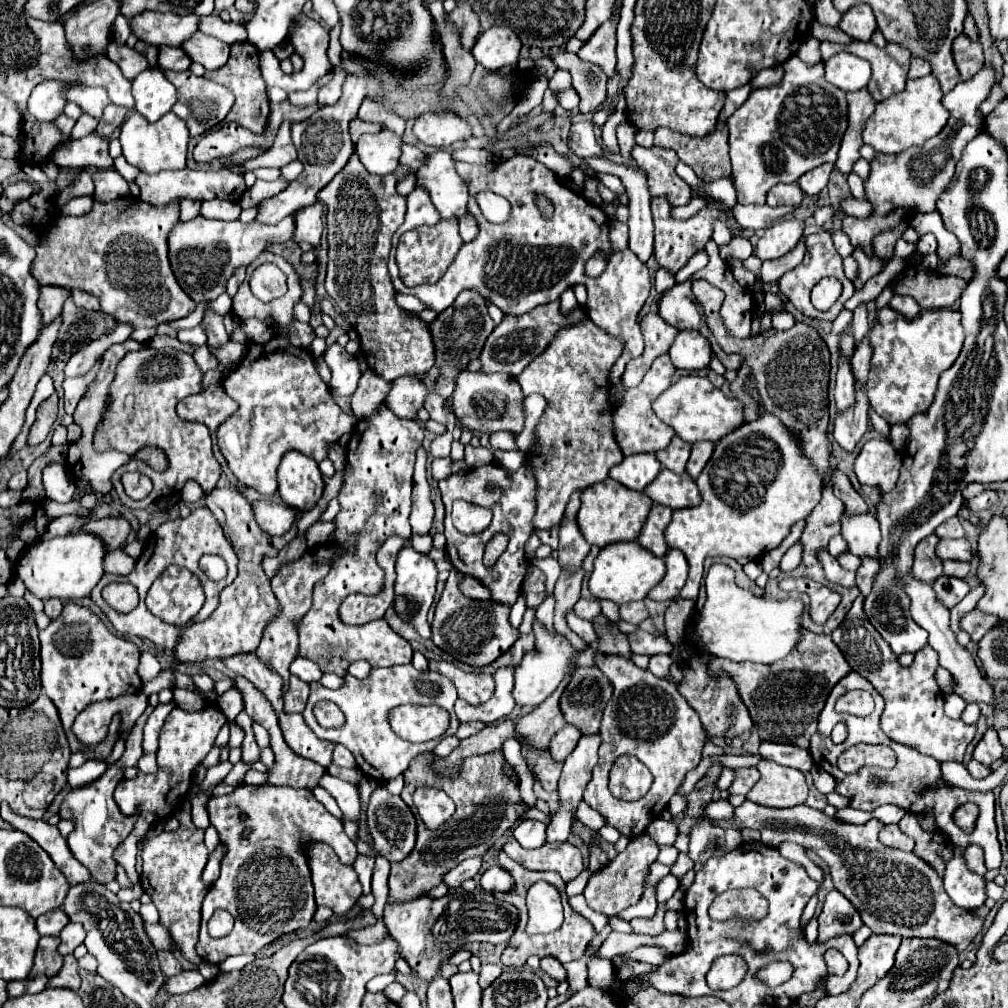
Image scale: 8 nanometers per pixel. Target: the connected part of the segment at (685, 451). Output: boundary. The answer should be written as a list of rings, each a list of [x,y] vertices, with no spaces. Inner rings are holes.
[[[674,436],[674,440],[670,442],[668,448],[664,448],[662,452],[656,452],[656,458],[660,460],[660,464],[672,472],[684,472],[686,462],[690,458],[690,444],[686,444],[684,440],[680,440],[678,436]]]

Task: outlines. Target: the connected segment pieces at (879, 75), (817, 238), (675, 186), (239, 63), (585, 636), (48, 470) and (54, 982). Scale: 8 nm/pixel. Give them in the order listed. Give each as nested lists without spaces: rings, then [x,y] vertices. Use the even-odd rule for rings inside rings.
[[[828,40],[820,42],[822,60],[828,60],[838,52],[856,54],[872,64],[872,78],[868,84],[868,92],[874,98],[874,102],[880,102],[904,90],[908,64],[912,56],[900,44],[888,44],[886,48],[878,48],[872,42],[856,42],[856,40],[852,40],[850,44],[834,44]]]
[[[820,230],[820,232],[812,234],[812,236],[806,236],[806,246],[808,246],[806,260],[804,260],[798,268],[794,268],[794,270],[786,272],[786,276],[782,276],[782,280],[778,282],[778,284],[780,284],[780,290],[782,290],[782,294],[792,302],[792,306],[794,306],[796,310],[800,310],[804,316],[810,316],[810,318],[816,318],[816,320],[834,320],[834,318],[842,312],[844,302],[846,302],[848,298],[852,298],[852,294],[854,294],[854,284],[844,276],[842,258],[840,258],[840,254],[836,252],[836,248],[834,248],[834,244],[832,244],[832,234],[830,234],[830,232]],[[824,276],[836,276],[836,278],[842,282],[842,286],[844,286],[842,298],[838,298],[838,302],[836,302],[836,304],[832,306],[832,310],[828,310],[828,312],[816,310],[816,308],[812,306],[812,302],[810,302],[810,290],[812,290],[812,286],[814,286],[820,278],[824,278]]]
[[[636,144],[632,148],[632,160],[640,168],[646,168],[648,188],[652,196],[668,196],[672,206],[686,206],[690,202],[690,188],[676,174],[675,168],[679,158],[672,150],[660,146],[644,148]]]
[[[236,42],[236,44],[232,44],[232,52],[230,52],[230,60],[228,60],[228,64],[222,66],[220,70],[210,72],[208,76],[210,76],[214,82],[218,82],[218,84],[230,88],[230,92],[234,92],[234,96],[236,96],[234,108],[230,110],[230,114],[228,114],[220,124],[223,124],[224,122],[238,122],[238,124],[246,126],[246,128],[252,130],[252,132],[264,132],[266,122],[268,122],[268,114],[270,114],[270,102],[268,102],[268,96],[266,96],[266,84],[264,84],[264,80],[262,80],[262,76],[260,76],[258,50],[256,50],[252,44],[248,44],[248,42]]]
[[[568,612],[566,614],[566,620],[568,620],[568,626],[582,638],[582,640],[586,640],[586,642],[592,642],[592,640],[596,640],[596,634],[594,634],[594,628],[592,628],[592,624],[590,622],[586,622],[586,620],[582,620],[580,616],[576,616],[574,612]]]
[[[50,464],[44,468],[44,488],[46,496],[56,502],[70,502],[76,492],[70,470],[60,464]]]
[[[66,956],[62,970],[60,970],[56,976],[50,978],[48,986],[50,986],[50,988],[70,988],[70,990],[78,990],[80,986],[74,986],[74,984],[80,984],[78,960],[76,960],[74,956]]]

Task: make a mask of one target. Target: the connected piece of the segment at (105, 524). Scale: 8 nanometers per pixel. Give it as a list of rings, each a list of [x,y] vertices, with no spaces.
[[[110,516],[110,518],[92,520],[82,530],[84,532],[98,532],[102,536],[102,540],[106,540],[106,548],[114,550],[114,548],[122,548],[122,544],[126,542],[132,528],[126,518]]]

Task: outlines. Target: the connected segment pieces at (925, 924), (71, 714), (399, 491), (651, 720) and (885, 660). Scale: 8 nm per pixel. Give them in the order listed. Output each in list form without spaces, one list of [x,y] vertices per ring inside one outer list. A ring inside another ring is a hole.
[[[746,800],[740,808],[734,808],[734,816],[730,820],[710,818],[710,824],[724,830],[758,830],[762,834],[762,842],[774,848],[780,844],[780,840],[790,840],[804,846],[808,852],[816,852],[830,868],[834,888],[854,904],[862,916],[862,922],[874,934],[938,938],[954,944],[958,952],[962,952],[982,930],[990,912],[988,906],[970,912],[966,912],[966,908],[958,908],[950,896],[946,896],[942,878],[928,862],[914,852],[888,848],[878,840],[884,824],[876,818],[868,820],[866,824],[848,824],[810,806],[778,810]]]
[[[66,602],[62,614],[54,618],[46,630],[40,630],[40,644],[42,694],[56,704],[70,748],[80,750],[82,746],[72,732],[72,724],[90,702],[142,690],[142,680],[136,672],[140,650],[136,644],[120,636],[112,636],[90,608],[78,606],[76,602]]]
[[[380,404],[378,414],[372,414],[370,418],[358,420],[358,424],[352,430],[352,438],[348,442],[348,462],[346,462],[346,482],[338,494],[340,500],[340,514],[336,516],[336,532],[332,538],[348,548],[348,554],[338,558],[332,564],[332,570],[326,578],[322,578],[313,590],[313,603],[308,614],[296,624],[298,638],[300,638],[300,656],[308,658],[318,664],[318,668],[326,672],[334,672],[338,676],[348,674],[348,666],[356,660],[368,660],[372,668],[382,668],[382,666],[394,666],[394,664],[410,664],[412,660],[412,648],[410,642],[398,636],[386,618],[377,619],[376,622],[369,622],[364,625],[342,624],[338,616],[338,606],[342,600],[354,592],[360,594],[380,594],[384,588],[384,570],[376,562],[376,552],[378,548],[386,542],[388,536],[400,536],[400,538],[410,538],[410,510],[412,510],[412,474],[414,474],[414,462],[416,462],[416,450],[422,446],[424,440],[424,428],[420,426],[418,420],[406,420],[398,418],[386,404]]]
[[[598,656],[598,668],[610,678],[614,694],[604,710],[600,728],[600,760],[590,784],[586,786],[584,802],[606,816],[608,824],[620,830],[620,834],[634,838],[646,830],[646,824],[662,816],[670,798],[678,792],[686,772],[698,766],[706,732],[698,714],[678,694],[676,684],[654,676],[650,670],[638,668],[630,660],[618,660],[618,656]],[[622,754],[635,755],[654,774],[654,784],[648,794],[636,802],[618,800],[608,790],[608,772],[614,760]]]
[[[860,594],[848,610],[844,622],[832,632],[834,644],[842,650],[854,672],[866,678],[886,700],[882,714],[882,730],[894,742],[906,744],[920,754],[928,754],[940,762],[962,762],[966,746],[972,742],[976,726],[968,726],[962,720],[952,720],[944,714],[944,696],[934,680],[938,668],[938,654],[926,646],[922,648],[910,668],[898,664],[898,656],[884,642],[878,630],[870,624],[864,614],[864,596]]]

